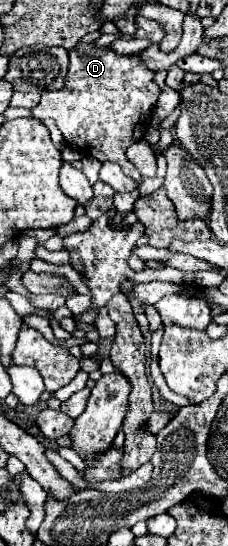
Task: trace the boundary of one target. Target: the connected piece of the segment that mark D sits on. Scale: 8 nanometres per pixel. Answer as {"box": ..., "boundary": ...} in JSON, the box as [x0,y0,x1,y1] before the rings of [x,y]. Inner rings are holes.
{"box":[31,40,161,177],"boundary":[[[79,40],[69,50],[69,72],[63,88],[43,92],[39,106],[31,112],[39,120],[53,118],[69,146],[83,150],[100,162],[117,162],[131,177],[131,172],[138,171],[125,156],[125,148],[145,136],[159,94],[161,88],[153,82],[153,72],[139,60],[139,56],[117,54],[111,46]]]}

